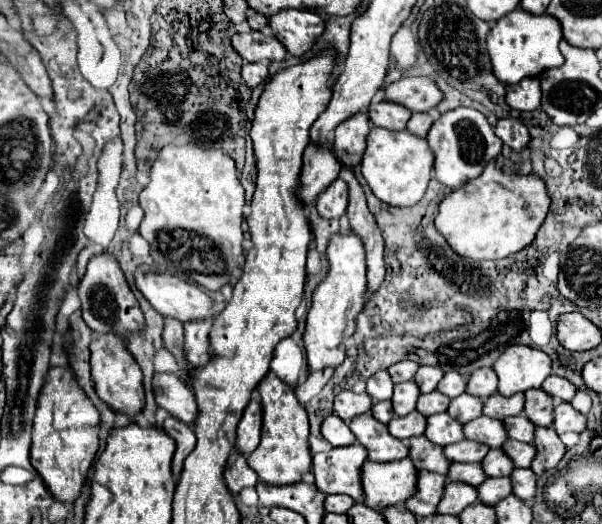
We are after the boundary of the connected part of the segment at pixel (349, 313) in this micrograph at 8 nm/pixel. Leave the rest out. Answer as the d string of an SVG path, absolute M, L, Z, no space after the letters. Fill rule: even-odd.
M335 234L331 238L331 244L327 248L327 258L329 258L329 274L327 278L315 288L313 292L313 306L309 310L307 316L307 328L303 334L305 340L305 350L307 350L307 362L309 362L309 370L321 370L325 366L337 366L343 362L345 358L345 342L353 336L355 332L355 318L361 312L361 308L365 306L365 288L367 288L367 278L365 278L365 250L361 246L361 240L357 234L349 234L349 236L341 236Z

